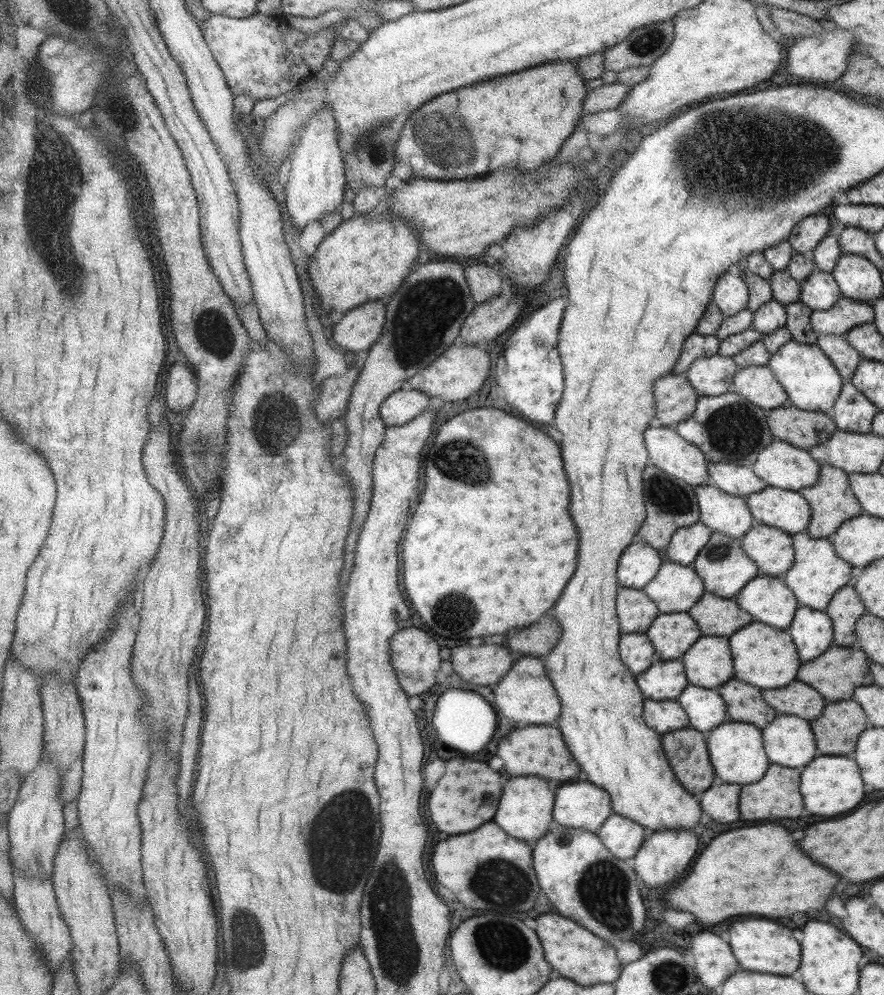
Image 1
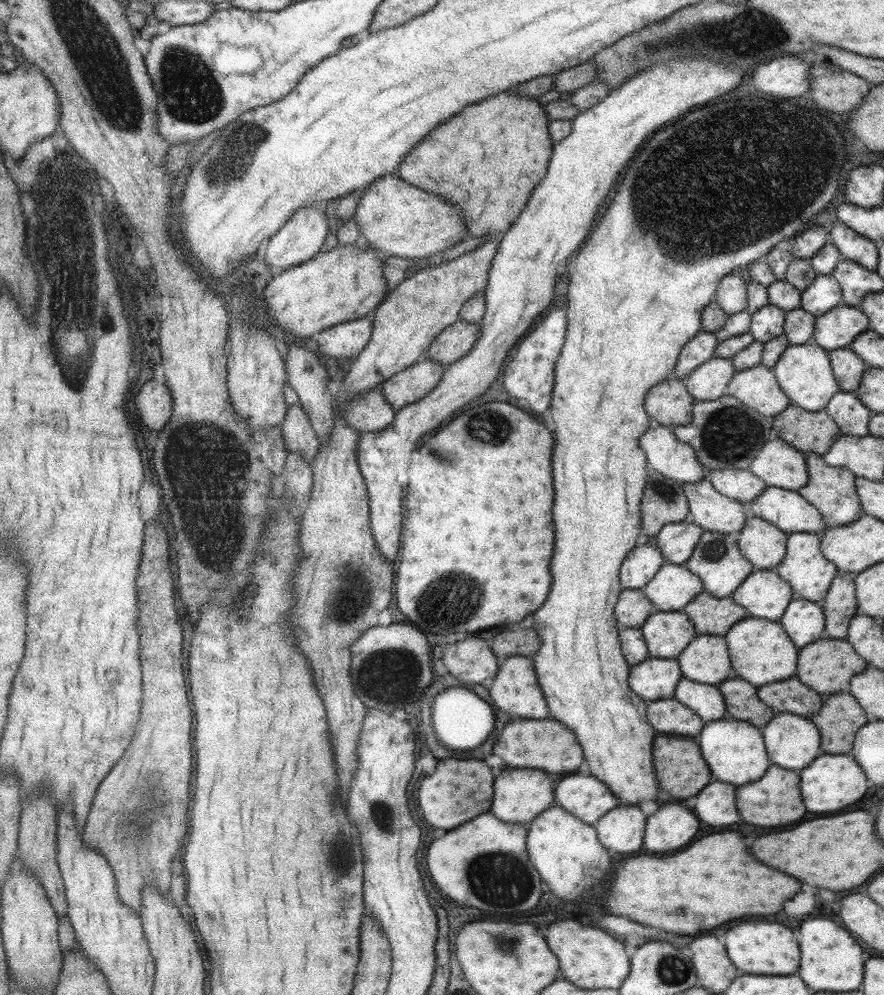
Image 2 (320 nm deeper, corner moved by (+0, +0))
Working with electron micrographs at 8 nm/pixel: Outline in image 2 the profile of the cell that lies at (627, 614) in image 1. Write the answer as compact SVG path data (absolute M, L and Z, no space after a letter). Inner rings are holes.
M622 589L614 606L614 618L620 628L639 629L655 611L642 589Z

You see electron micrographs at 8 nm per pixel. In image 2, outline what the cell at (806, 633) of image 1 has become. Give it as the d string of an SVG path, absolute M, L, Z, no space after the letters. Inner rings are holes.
M797 596L787 603L778 621L797 648L817 640L824 632L824 622L824 612L819 603Z

